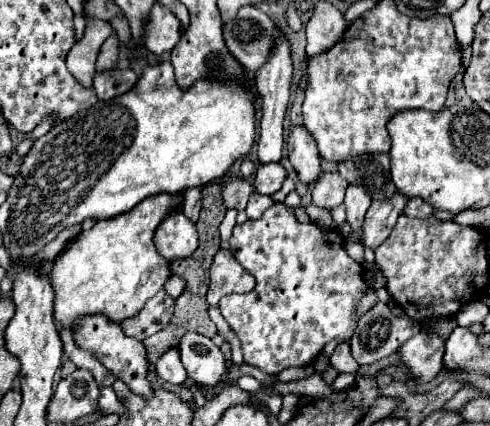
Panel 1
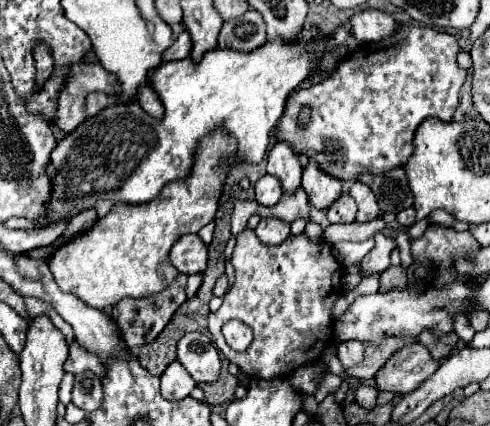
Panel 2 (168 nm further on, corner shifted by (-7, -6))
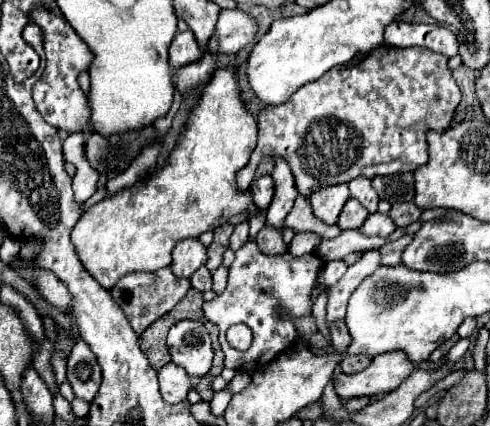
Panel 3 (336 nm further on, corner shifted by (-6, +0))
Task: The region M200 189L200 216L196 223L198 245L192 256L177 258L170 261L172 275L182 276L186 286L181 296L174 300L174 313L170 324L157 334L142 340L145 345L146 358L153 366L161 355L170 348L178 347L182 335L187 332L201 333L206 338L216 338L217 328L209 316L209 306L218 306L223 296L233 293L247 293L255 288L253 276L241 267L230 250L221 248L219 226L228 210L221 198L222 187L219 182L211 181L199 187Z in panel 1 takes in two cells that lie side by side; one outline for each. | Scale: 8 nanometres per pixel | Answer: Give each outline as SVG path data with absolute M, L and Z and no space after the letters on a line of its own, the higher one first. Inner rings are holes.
M211 181L202 185L199 189L200 216L196 223L196 230L198 232L197 248L193 251L192 256L188 258L177 258L170 261L172 275L182 276L186 286L181 296L174 300L174 313L170 324L157 332L157 334L142 340L143 345L145 345L146 358L151 366L156 364L161 355L169 351L170 348L178 347L182 335L187 332L197 332L201 333L202 336L206 336L206 338L216 338L217 328L209 316L209 304L206 295L210 284L211 264L213 263L215 253L221 248L219 226L228 209L221 198L222 187L220 187L219 182Z
M219 249L211 264L207 302L209 306L218 306L223 296L247 293L255 284L253 276L241 267L230 250Z

